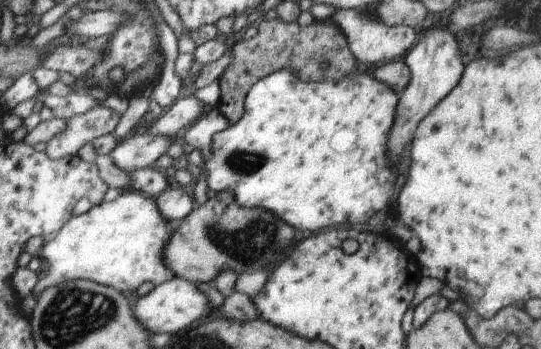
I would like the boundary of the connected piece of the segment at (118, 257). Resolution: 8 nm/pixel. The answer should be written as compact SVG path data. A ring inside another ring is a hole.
M136 190L125 192L121 192L114 201L102 202L78 217L71 217L57 234L47 238L39 256L50 263L50 271L46 280L40 282L39 288L43 288L45 284L53 286L64 281L88 280L124 293L137 290L142 283L157 286L175 277L174 271L164 265L164 247L172 237L175 227L160 215L156 197L147 196Z

